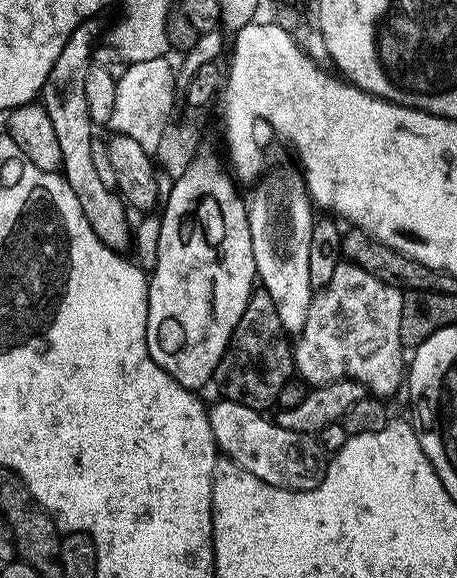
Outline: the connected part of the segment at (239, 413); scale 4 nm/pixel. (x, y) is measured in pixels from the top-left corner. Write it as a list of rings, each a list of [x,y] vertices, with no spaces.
[[[219,398],[215,405],[210,405],[207,413],[216,449],[226,459],[241,466],[241,470],[269,486],[292,490],[315,488],[322,482],[329,463],[323,445],[314,435],[285,430],[277,422],[270,424],[263,416],[266,415],[262,411]]]

